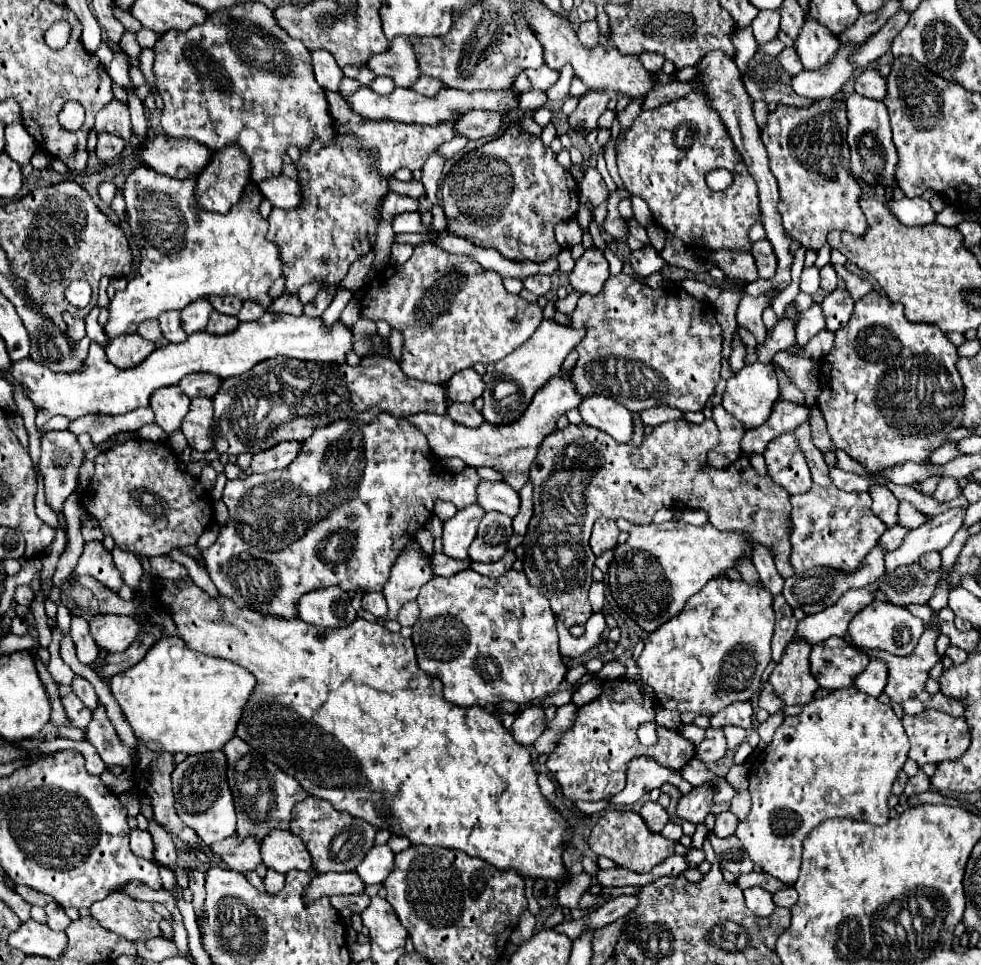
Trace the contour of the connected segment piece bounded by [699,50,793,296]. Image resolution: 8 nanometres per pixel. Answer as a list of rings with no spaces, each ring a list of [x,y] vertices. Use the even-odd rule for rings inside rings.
[[[713,50],[709,52],[703,62],[699,64],[701,72],[703,72],[703,82],[707,82],[707,90],[703,90],[709,100],[711,100],[711,106],[721,114],[721,120],[725,122],[739,154],[743,156],[743,162],[747,164],[749,168],[749,174],[755,178],[757,186],[759,186],[759,198],[761,198],[761,222],[765,226],[765,232],[767,232],[767,240],[773,244],[775,248],[775,254],[779,258],[779,268],[777,268],[777,274],[773,278],[762,279],[758,278],[755,282],[751,282],[745,286],[745,294],[749,296],[759,296],[759,294],[765,294],[765,292],[771,292],[771,290],[783,290],[791,284],[791,264],[793,264],[793,254],[789,252],[789,244],[791,244],[791,238],[783,232],[783,226],[781,226],[781,214],[777,210],[777,202],[779,202],[779,190],[777,190],[777,180],[775,176],[771,174],[769,170],[769,162],[767,162],[767,152],[765,152],[765,146],[761,142],[761,136],[759,136],[759,128],[755,124],[755,118],[753,118],[753,108],[751,108],[751,98],[749,94],[745,92],[745,86],[741,82],[741,74],[737,70],[737,64],[735,60],[727,58],[723,54],[723,50]]]

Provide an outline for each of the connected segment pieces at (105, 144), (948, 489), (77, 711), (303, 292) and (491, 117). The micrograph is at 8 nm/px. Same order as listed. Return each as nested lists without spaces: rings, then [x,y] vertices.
[[[99,134],[97,136],[97,148],[95,148],[95,154],[101,162],[109,162],[113,158],[117,158],[121,154],[125,146],[125,140],[121,140],[119,136],[115,134]]]
[[[943,478],[933,494],[933,498],[941,500],[941,502],[949,502],[949,500],[955,500],[963,494],[961,486],[959,486],[959,480],[957,478]]]
[[[73,692],[67,694],[65,698],[61,698],[61,702],[63,702],[65,716],[71,722],[71,726],[79,728],[79,730],[85,730],[87,724],[91,722],[91,712],[85,708],[85,704]]]
[[[316,282],[303,285],[298,291],[301,303],[305,305],[310,302],[316,296],[319,288],[320,285]]]
[[[467,112],[457,120],[455,126],[455,136],[461,136],[469,142],[481,140],[481,138],[489,138],[493,134],[497,134],[497,130],[503,124],[503,116],[499,114],[491,114],[491,112]]]

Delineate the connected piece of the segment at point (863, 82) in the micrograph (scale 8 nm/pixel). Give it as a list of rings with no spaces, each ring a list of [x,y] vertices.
[[[865,70],[857,76],[855,92],[873,100],[883,100],[887,92],[887,80],[877,70]]]

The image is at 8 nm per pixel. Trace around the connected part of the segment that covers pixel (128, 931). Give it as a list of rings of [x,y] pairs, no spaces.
[[[113,892],[105,900],[95,902],[91,914],[103,928],[133,942],[161,936],[159,922],[163,916],[153,910],[153,904],[136,901],[121,892]]]

